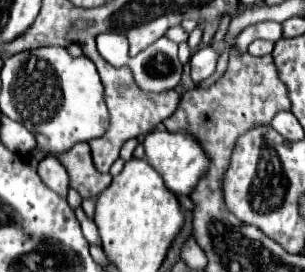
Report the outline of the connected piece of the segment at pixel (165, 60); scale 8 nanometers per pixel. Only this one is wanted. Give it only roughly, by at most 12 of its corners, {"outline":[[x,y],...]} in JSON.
{"outline":[[158,39],[128,61],[144,91],[174,89],[182,77],[178,45]]}

